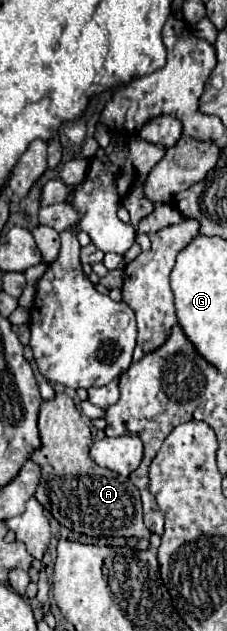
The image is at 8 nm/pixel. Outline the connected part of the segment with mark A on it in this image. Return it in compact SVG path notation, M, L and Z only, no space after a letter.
M63 391L55 393L55 399L43 401L39 411L39 435L41 435L41 449L31 455L31 459L41 467L41 483L37 487L35 499L59 521L59 525L89 535L89 537L137 537L149 539L149 529L143 523L141 511L141 497L139 489L131 483L129 477L113 473L109 469L101 469L89 457L89 447L93 445L91 431L83 421L81 413L77 411L73 399L69 399Z

